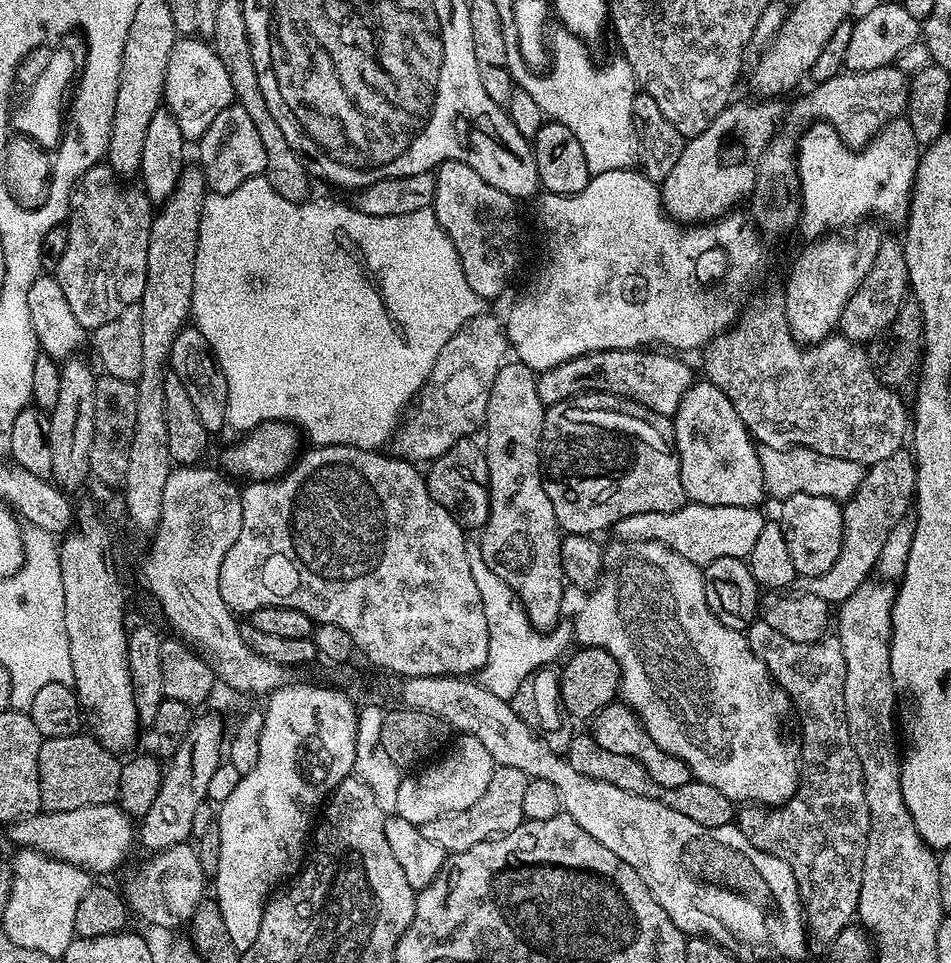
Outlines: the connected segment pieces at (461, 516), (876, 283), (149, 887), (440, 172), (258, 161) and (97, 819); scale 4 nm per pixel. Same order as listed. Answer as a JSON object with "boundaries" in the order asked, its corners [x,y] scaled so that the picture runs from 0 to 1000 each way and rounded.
{"boundaries":[[[[489,455],[477,459],[469,471],[465,471],[460,478],[453,479],[448,486],[450,508],[461,525],[468,530],[484,543],[489,550],[508,549],[515,534],[515,513],[513,512],[513,485],[509,475],[508,464],[499,461],[499,456]]],[[[926,248],[915,285],[906,289],[902,301],[898,301],[894,314],[890,314],[890,322],[885,322],[882,344],[896,356],[905,359],[924,354],[933,346],[940,330],[944,330],[944,322],[951,317],[956,303],[950,252],[945,248]]],[[[195,874],[161,885],[143,906],[143,918],[132,925],[134,940],[164,964],[185,964],[201,956],[210,935],[217,930],[217,911],[206,881]]],[[[471,166],[456,179],[458,196],[453,217],[458,221],[465,239],[477,251],[484,274],[494,293],[494,301],[513,314],[530,303],[547,274],[547,252],[551,249],[551,237],[547,234],[544,209],[528,201],[507,181],[494,177],[481,166]]],[[[245,107],[221,127],[217,139],[208,146],[210,163],[208,169],[215,179],[215,189],[220,200],[242,201],[242,197],[250,197],[254,189],[268,183],[279,182],[278,173],[284,170],[280,160],[280,152],[275,152],[275,143],[271,143],[271,131],[253,108]]],[[[121,834],[100,835],[72,842],[43,841],[14,853],[9,860],[8,869],[14,877],[37,881],[40,885],[72,894],[101,910],[122,902],[138,876],[141,876],[140,853]]]]}

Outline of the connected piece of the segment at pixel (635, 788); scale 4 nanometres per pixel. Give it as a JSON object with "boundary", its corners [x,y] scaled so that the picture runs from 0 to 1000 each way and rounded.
{"boundary":[[[620,762],[603,763],[597,769],[595,787],[599,795],[608,800],[608,804],[616,804],[641,816],[650,816],[659,822],[669,822],[673,827],[696,833],[700,837],[711,839],[713,845],[721,845],[721,849],[730,849],[730,854],[735,856],[752,858],[771,855],[772,833],[763,829],[759,820],[751,820],[751,816],[742,816],[742,812],[733,809],[729,809],[728,813],[721,816],[709,816],[708,818],[692,816],[692,812],[688,812],[688,808],[683,808],[683,804],[679,804],[679,800],[671,791],[667,791],[667,787],[658,787],[658,783],[641,783],[641,779],[633,779],[633,775],[629,775],[629,771],[625,771]]]}

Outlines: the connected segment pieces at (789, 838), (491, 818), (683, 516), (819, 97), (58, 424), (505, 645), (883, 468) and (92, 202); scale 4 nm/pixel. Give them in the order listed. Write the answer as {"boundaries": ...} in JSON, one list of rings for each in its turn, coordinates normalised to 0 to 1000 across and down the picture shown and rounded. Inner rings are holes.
{"boundaries":[[[[796,642],[787,649],[784,653],[787,661],[787,670],[789,675],[798,683],[800,691],[805,695],[807,701],[833,726],[833,731],[837,734],[837,739],[841,742],[841,785],[839,781],[839,796],[841,799],[841,813],[837,815],[837,823],[828,831],[826,834],[813,838],[811,841],[804,842],[799,837],[782,837],[776,843],[776,859],[780,866],[784,866],[784,870],[789,875],[811,889],[822,891],[831,899],[831,903],[835,908],[835,916],[839,920],[839,928],[841,937],[845,941],[845,958],[848,967],[855,977],[874,981],[875,977],[881,974],[881,970],[897,958],[898,952],[901,950],[900,942],[902,941],[902,933],[906,924],[906,903],[909,902],[909,892],[911,891],[911,879],[913,877],[913,863],[915,862],[915,845],[911,837],[911,820],[909,819],[909,805],[906,804],[906,795],[902,791],[902,783],[896,774],[894,766],[894,758],[890,750],[890,729],[887,728],[887,713],[890,712],[890,683],[885,679],[885,671],[882,664],[878,659],[871,658],[865,663],[858,665],[854,669],[848,667],[831,667],[831,663],[826,663],[823,658],[818,658],[818,654],[805,650],[802,642]]],[[[518,796],[515,816],[511,816],[511,825],[507,825],[507,829],[498,833],[498,837],[479,843],[475,847],[453,852],[451,856],[443,856],[442,864],[447,870],[452,870],[456,879],[465,879],[468,887],[494,883],[494,879],[503,879],[503,874],[519,872],[551,855],[549,829],[553,826],[556,809],[556,806],[549,804],[549,800]]],[[[721,521],[708,532],[680,532],[662,534],[646,546],[652,561],[687,561],[699,565],[705,571],[726,579],[726,584],[737,588],[751,584],[751,579],[776,579],[782,582],[805,542],[805,536],[798,526],[784,525],[742,525]]],[[[935,69],[914,75],[886,74],[868,87],[858,87],[855,96],[831,108],[831,125],[840,131],[853,131],[859,127],[875,130],[889,146],[912,147],[921,138],[940,125],[945,125],[955,115],[956,76]]],[[[84,372],[68,373],[63,378],[65,402],[61,405],[61,422],[53,425],[50,433],[50,458],[53,459],[53,480],[55,481],[53,494],[59,506],[72,513],[76,513],[76,510],[88,497],[94,497],[95,459],[100,449],[100,401],[103,390],[102,387],[97,387],[97,382],[90,375],[80,373]]],[[[518,630],[513,638],[513,678],[509,693],[503,699],[504,705],[511,717],[524,721],[524,725],[537,728],[545,712],[549,712],[558,698],[585,687],[580,685],[588,686],[598,676],[597,668],[600,670],[603,665],[604,657],[596,647],[590,646],[584,652],[572,655],[560,650],[546,630]]],[[[947,467],[936,471],[936,476],[927,476],[927,480],[916,483],[910,489],[902,509],[886,524],[887,562],[885,571],[881,571],[881,579],[873,592],[863,598],[851,598],[839,606],[842,616],[851,615],[864,621],[872,629],[886,627],[898,613],[914,605],[921,594],[921,585],[936,550],[957,532],[957,520],[963,513],[963,479],[960,470]]],[[[108,169],[86,183],[75,199],[69,259],[57,276],[65,305],[90,345],[124,330],[135,318],[146,315],[152,303],[160,210],[148,196],[130,196],[124,190],[121,180]]]]}

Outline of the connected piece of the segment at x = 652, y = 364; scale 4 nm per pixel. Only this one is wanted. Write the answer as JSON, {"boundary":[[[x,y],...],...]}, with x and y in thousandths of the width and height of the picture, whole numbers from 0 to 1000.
{"boundary":[[[647,361],[632,366],[617,366],[608,372],[599,372],[587,380],[576,382],[564,391],[566,413],[574,422],[600,416],[600,411],[628,403],[644,411],[657,411],[687,428],[685,431],[710,433],[713,422],[730,397],[728,382],[714,369],[699,368],[694,363],[673,361]]]}

